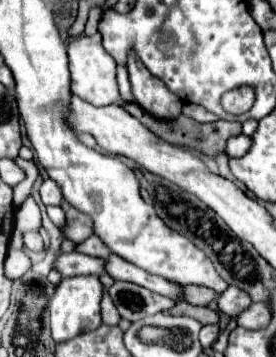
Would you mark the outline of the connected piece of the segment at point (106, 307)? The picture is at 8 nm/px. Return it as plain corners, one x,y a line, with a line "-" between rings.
107,290
103,292
103,300
101,300
101,316
103,316
103,324
109,324
109,326
115,326
119,322
119,314
117,314
117,308
113,306
113,300
109,298

